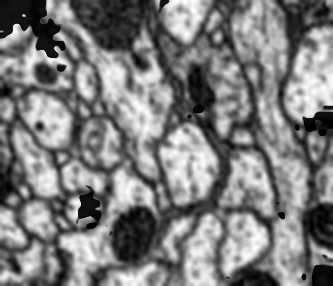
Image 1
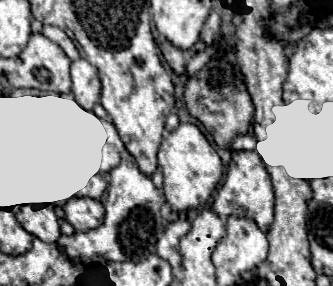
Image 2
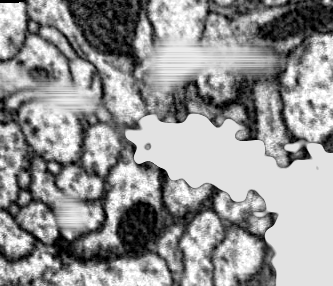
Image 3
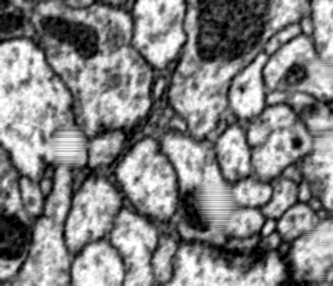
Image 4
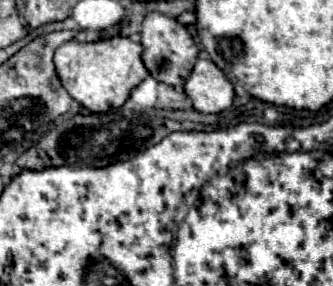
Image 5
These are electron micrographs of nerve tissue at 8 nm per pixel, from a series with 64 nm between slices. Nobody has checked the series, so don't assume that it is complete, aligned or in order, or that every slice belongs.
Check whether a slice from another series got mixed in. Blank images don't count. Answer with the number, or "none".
5

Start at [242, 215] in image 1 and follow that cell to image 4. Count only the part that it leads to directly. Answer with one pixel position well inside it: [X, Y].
[97, 274]

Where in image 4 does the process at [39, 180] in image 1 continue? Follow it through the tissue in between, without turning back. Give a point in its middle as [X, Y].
[285, 193]

